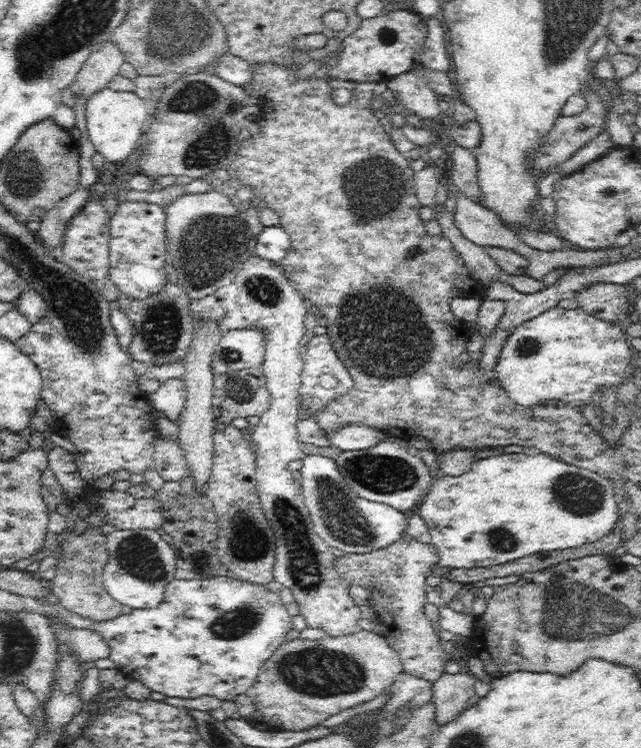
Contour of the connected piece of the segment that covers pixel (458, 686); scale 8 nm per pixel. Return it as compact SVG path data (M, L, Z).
M470 672L444 673L432 685L431 700L435 706L435 722L444 726L468 708L468 700L476 696Z

